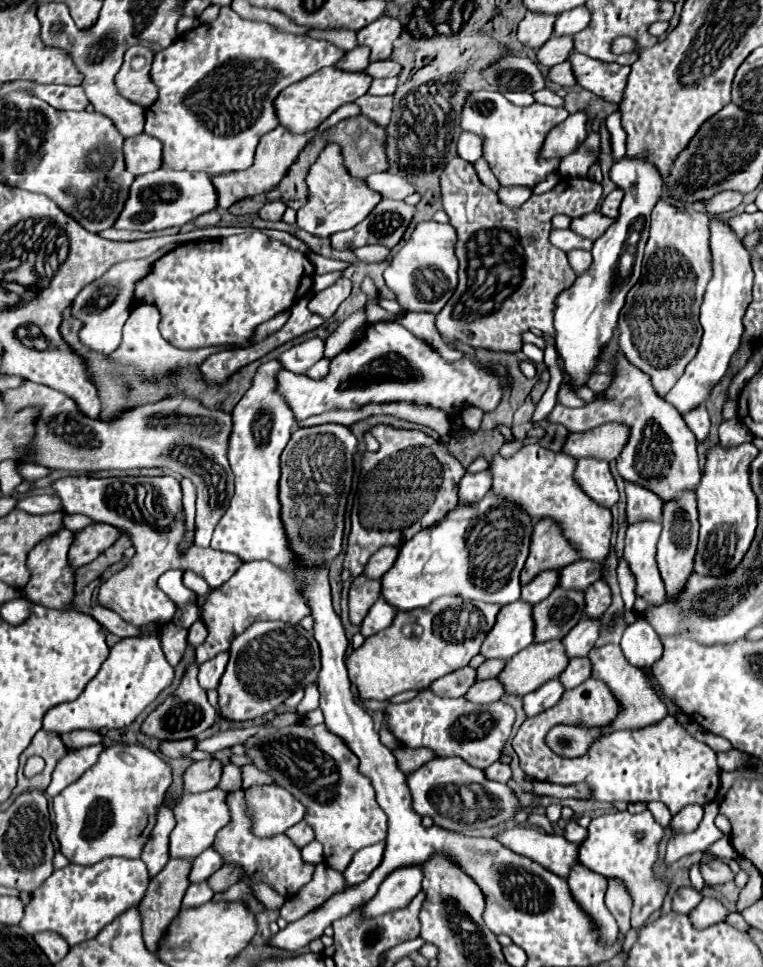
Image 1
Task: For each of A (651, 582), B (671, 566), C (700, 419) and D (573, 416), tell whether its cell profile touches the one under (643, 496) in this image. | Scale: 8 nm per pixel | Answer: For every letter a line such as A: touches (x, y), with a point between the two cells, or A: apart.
A: touches (645, 518)
B: touches (661, 511)
C: apart
D: touches (647, 488)

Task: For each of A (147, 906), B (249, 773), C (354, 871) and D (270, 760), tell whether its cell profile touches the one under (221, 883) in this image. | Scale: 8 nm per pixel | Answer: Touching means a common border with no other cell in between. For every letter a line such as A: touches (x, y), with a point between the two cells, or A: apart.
A: apart
B: apart
C: apart
D: apart

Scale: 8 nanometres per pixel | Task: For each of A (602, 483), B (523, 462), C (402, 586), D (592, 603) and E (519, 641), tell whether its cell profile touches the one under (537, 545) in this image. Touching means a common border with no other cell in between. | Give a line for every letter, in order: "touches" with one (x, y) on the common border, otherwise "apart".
A: apart
B: touches (560, 534)
C: touches (527, 555)
D: apart
E: apart

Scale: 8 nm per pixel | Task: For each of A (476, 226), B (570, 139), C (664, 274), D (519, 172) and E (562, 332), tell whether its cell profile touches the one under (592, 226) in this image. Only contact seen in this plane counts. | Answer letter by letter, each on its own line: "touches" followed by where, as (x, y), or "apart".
A: touches (583, 214)
B: apart
C: apart
D: apart
E: touches (605, 231)

